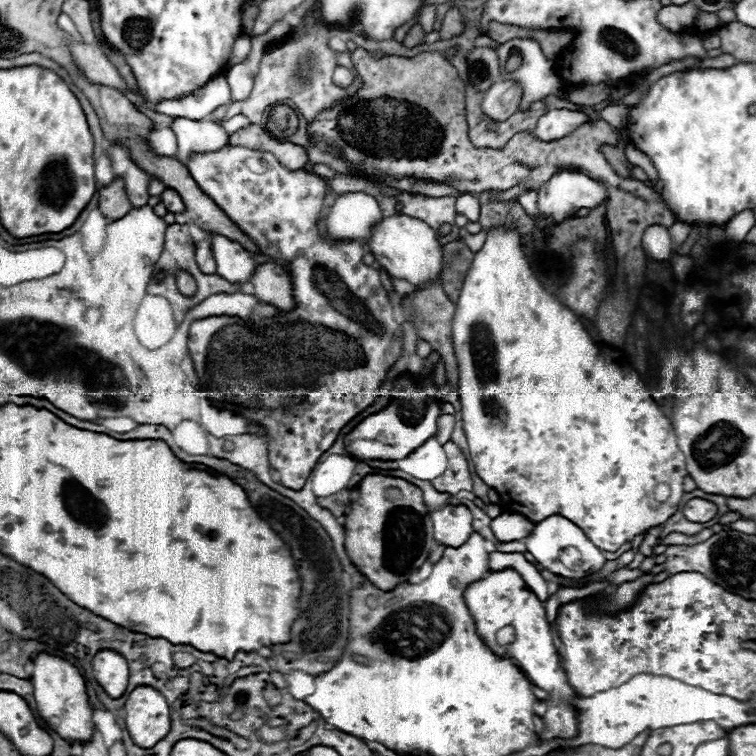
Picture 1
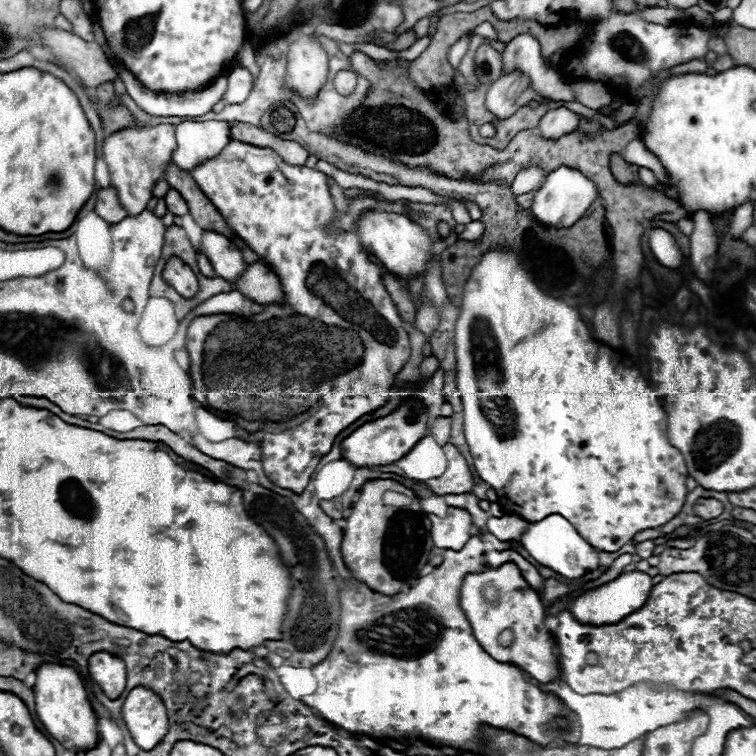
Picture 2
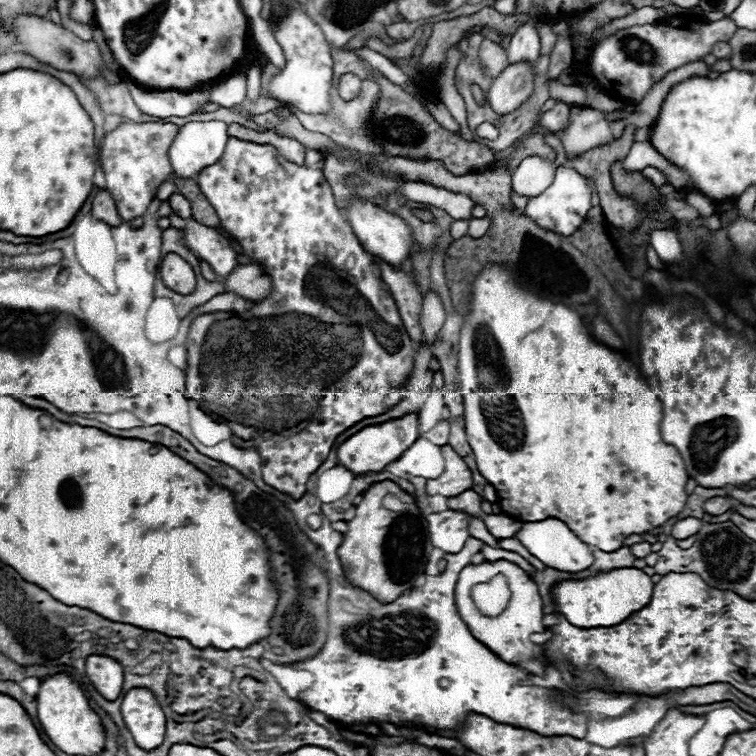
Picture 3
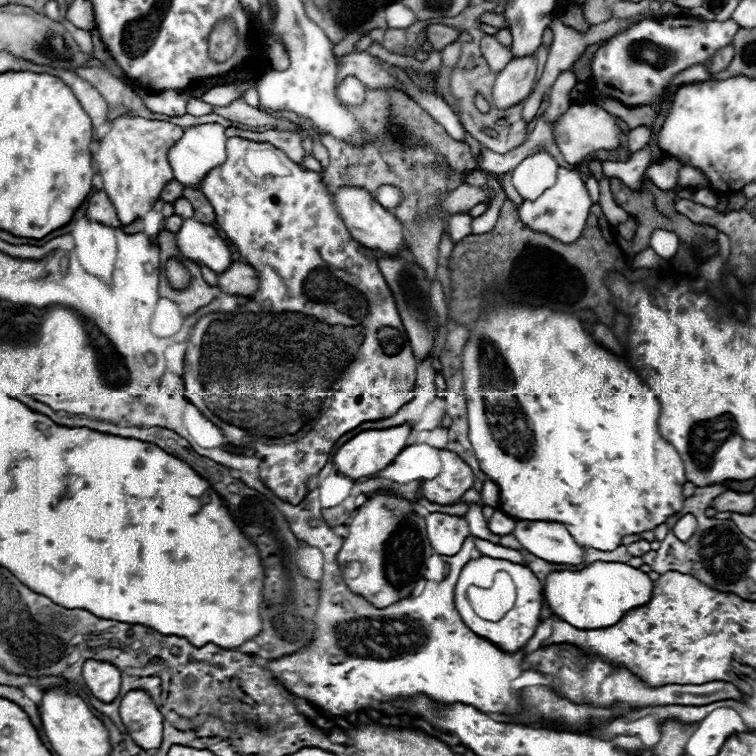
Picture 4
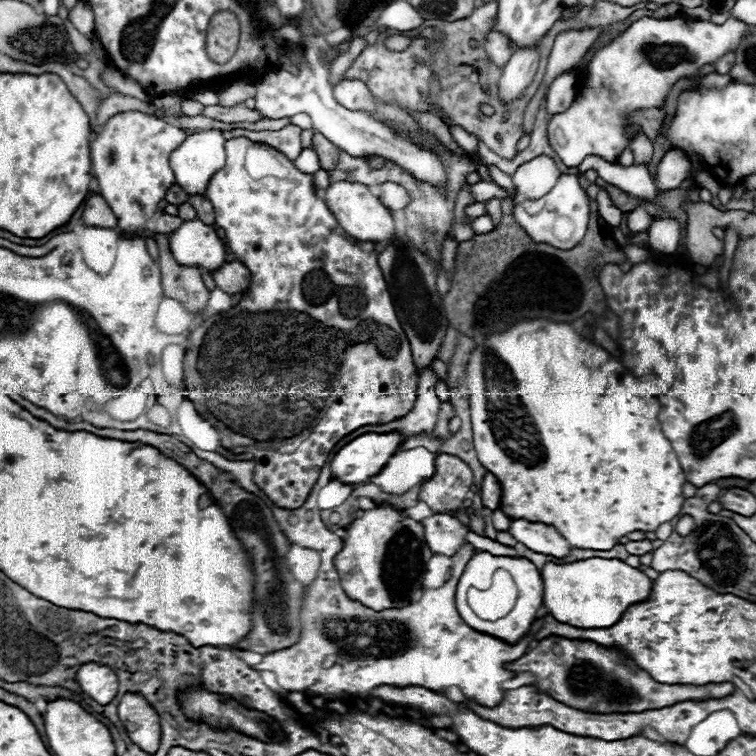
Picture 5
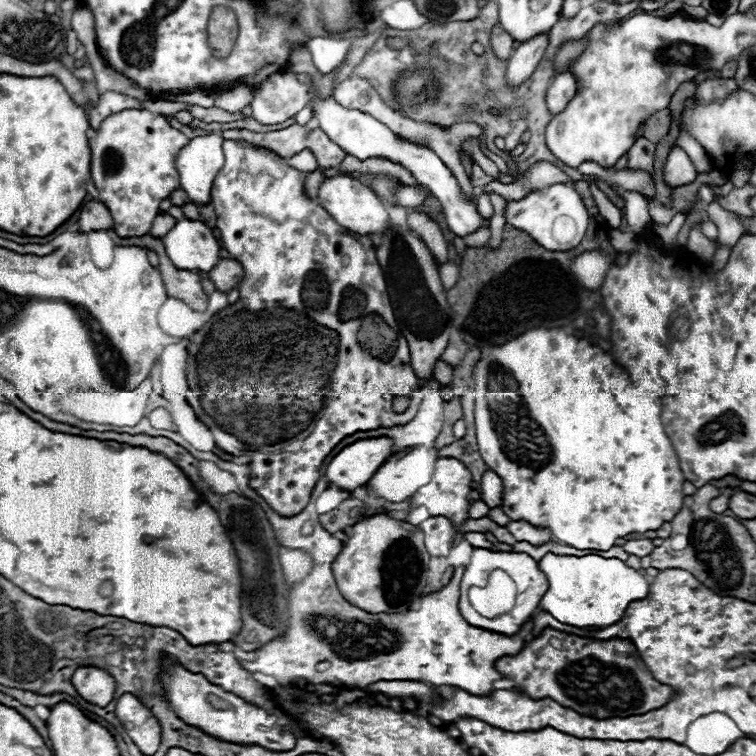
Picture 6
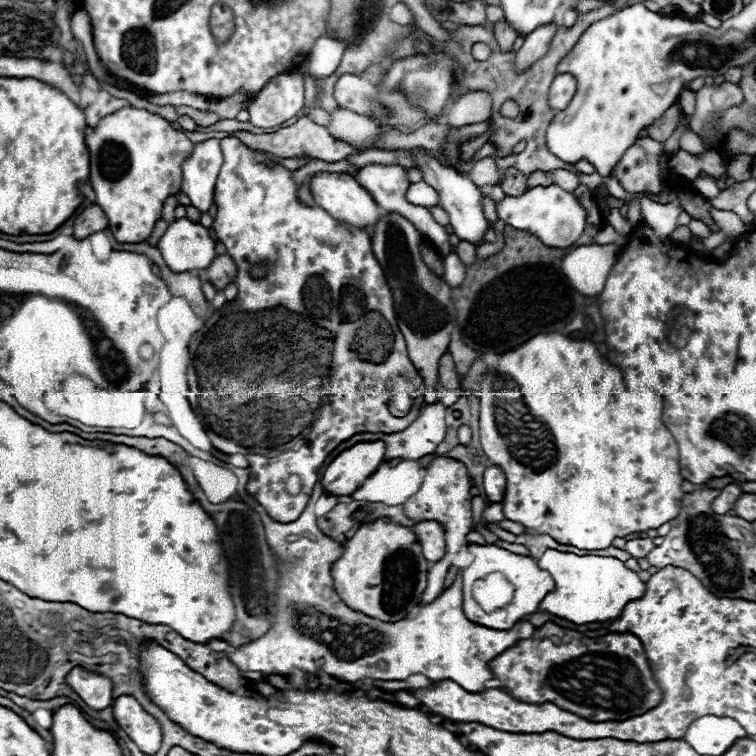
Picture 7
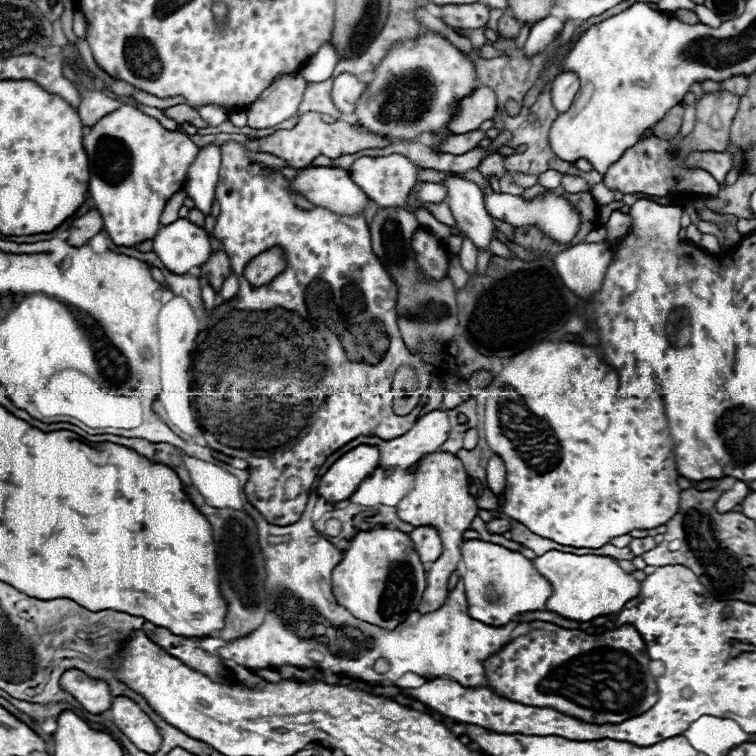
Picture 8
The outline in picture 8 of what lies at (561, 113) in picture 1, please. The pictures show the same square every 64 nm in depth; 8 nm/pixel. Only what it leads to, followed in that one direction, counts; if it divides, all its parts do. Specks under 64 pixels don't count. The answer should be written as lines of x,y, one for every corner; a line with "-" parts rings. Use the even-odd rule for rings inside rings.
562,72
562,74
558,74
554,78
552,90
550,90
554,108
558,112
566,112
570,108
570,104
574,102
574,96
576,96
578,90
580,90
580,82
578,82
578,76
574,72

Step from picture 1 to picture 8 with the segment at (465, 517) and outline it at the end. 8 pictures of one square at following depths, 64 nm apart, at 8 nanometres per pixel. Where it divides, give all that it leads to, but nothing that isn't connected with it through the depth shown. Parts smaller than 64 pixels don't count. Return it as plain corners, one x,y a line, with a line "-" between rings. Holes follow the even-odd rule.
420,526
414,532
410,532
410,540
424,564
434,562
442,554
442,542
440,542
440,536
434,528

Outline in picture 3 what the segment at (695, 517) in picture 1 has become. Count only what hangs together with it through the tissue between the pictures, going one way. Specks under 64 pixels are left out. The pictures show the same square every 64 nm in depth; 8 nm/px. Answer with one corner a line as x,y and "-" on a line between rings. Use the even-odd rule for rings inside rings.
716,496
716,498
706,500
706,504
704,504
704,512
712,514
712,516
718,516
718,514
724,514
724,512
736,508
738,504
740,504
740,502
734,500
732,496

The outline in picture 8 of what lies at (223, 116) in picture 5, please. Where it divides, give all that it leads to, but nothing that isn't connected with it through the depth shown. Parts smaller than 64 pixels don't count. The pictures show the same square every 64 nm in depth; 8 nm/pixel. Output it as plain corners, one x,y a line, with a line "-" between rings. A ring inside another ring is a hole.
178,104
178,106
170,106
170,108
164,108
162,110
166,118
172,118
174,122
182,124
182,122
188,122
188,124
194,124
196,128
206,128
206,124
200,120
198,112
196,110
190,110
186,104

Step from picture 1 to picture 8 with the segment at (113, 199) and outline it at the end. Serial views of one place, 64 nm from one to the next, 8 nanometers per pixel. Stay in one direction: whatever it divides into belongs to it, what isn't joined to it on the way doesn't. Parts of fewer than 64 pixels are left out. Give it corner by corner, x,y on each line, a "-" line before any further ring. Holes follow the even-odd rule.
90,210
88,214
84,214
82,218
74,220
70,226
70,236
68,236
68,244
72,246
84,246
92,236
96,236
100,230
104,228
102,218
98,214
98,210

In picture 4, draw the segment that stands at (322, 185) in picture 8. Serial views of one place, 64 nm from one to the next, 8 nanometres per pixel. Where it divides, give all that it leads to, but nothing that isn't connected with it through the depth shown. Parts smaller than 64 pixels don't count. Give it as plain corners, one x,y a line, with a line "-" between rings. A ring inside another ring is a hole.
342,186
332,194
334,208
340,214
342,222
346,224
352,238
364,246
370,246
372,250
382,250
384,254
398,254
402,248
402,234
400,234
400,222
394,214
390,214
386,208
382,208
376,198
370,196
368,190
358,186

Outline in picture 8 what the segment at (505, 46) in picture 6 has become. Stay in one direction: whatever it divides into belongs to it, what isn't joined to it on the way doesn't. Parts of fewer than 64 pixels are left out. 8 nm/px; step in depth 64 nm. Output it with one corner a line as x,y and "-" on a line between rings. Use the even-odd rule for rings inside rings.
504,14
498,20
498,34
502,38
516,38
518,32
520,32
520,22
512,14

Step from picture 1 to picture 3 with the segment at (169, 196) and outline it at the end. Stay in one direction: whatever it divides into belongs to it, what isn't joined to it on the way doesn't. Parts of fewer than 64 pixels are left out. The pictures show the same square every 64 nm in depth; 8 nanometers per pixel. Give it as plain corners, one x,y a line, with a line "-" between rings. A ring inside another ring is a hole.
172,194
168,202
170,202
170,206
172,206
172,212
178,214
180,218
190,218
190,216
192,216
190,202
188,202
186,198
182,198
182,194

